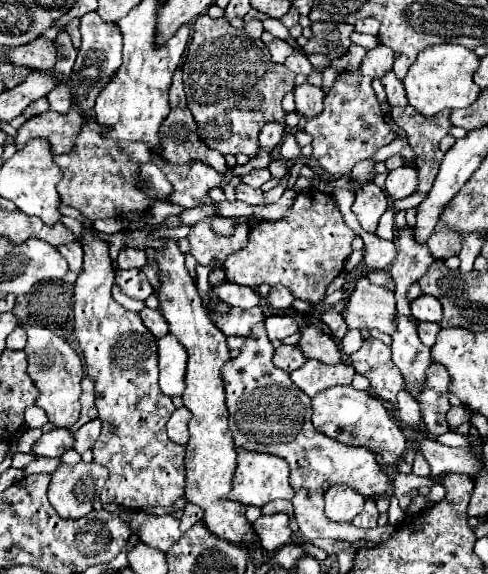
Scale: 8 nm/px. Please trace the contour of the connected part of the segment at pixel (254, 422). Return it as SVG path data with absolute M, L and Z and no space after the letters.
M263 322L251 328L251 334L245 338L245 344L239 350L237 358L231 358L223 366L223 386L225 386L225 402L229 410L229 430L233 434L235 448L275 454L289 464L289 484L295 490L291 500L293 514L297 518L299 530L307 540L315 538L340 539L348 542L367 540L386 542L395 532L396 525L402 521L404 512L399 507L395 496L390 498L389 524L364 530L353 526L351 522L337 523L327 520L323 512L323 484L347 484L357 488L359 492L369 492L371 496L391 492L393 484L385 472L379 470L375 456L365 446L349 446L341 444L323 432L317 432L311 424L311 400L303 390L299 390L287 372L273 366L273 344L267 338Z

